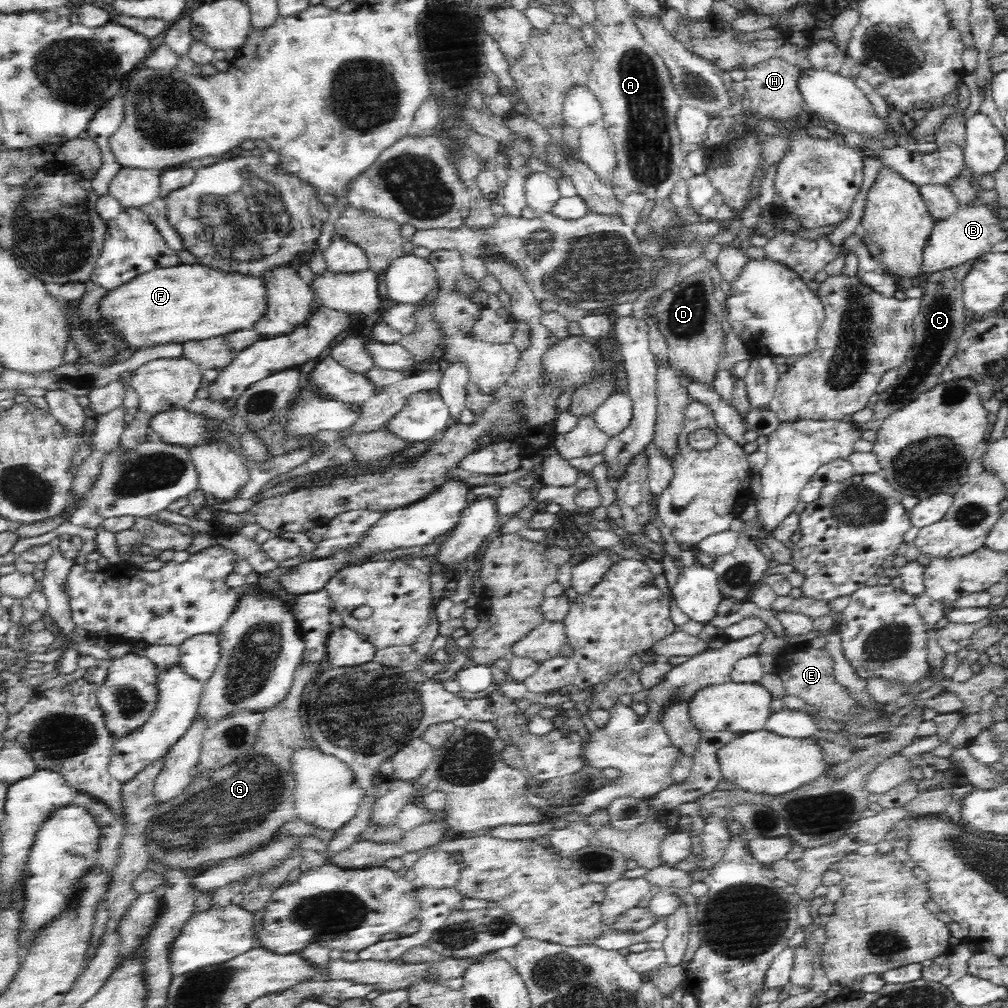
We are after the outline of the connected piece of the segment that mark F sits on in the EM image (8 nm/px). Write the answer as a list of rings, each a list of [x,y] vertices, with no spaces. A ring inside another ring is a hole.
[[[198,262],[180,263],[172,268],[158,268],[132,280],[130,284],[110,291],[101,302],[102,316],[113,320],[115,328],[126,337],[130,349],[142,349],[167,343],[186,343],[192,340],[210,340],[233,332],[252,330],[266,316],[269,309],[268,283],[264,276],[247,276],[223,272]]]

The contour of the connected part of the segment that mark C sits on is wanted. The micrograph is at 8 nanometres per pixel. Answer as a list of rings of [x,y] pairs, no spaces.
[[[980,257],[968,260],[962,265],[930,274],[919,281],[924,295],[920,298],[921,307],[914,319],[915,346],[908,354],[906,363],[898,368],[898,378],[887,389],[879,393],[875,403],[868,403],[873,415],[866,423],[860,424],[861,430],[877,429],[885,418],[904,408],[910,401],[916,400],[922,393],[931,390],[940,381],[941,372],[948,367],[952,357],[956,355],[968,314],[962,302],[964,280],[974,268]]]

